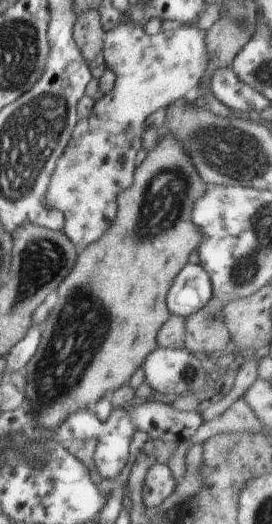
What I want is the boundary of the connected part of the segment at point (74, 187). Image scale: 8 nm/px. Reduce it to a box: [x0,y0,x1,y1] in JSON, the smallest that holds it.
[39,20,210,248]

